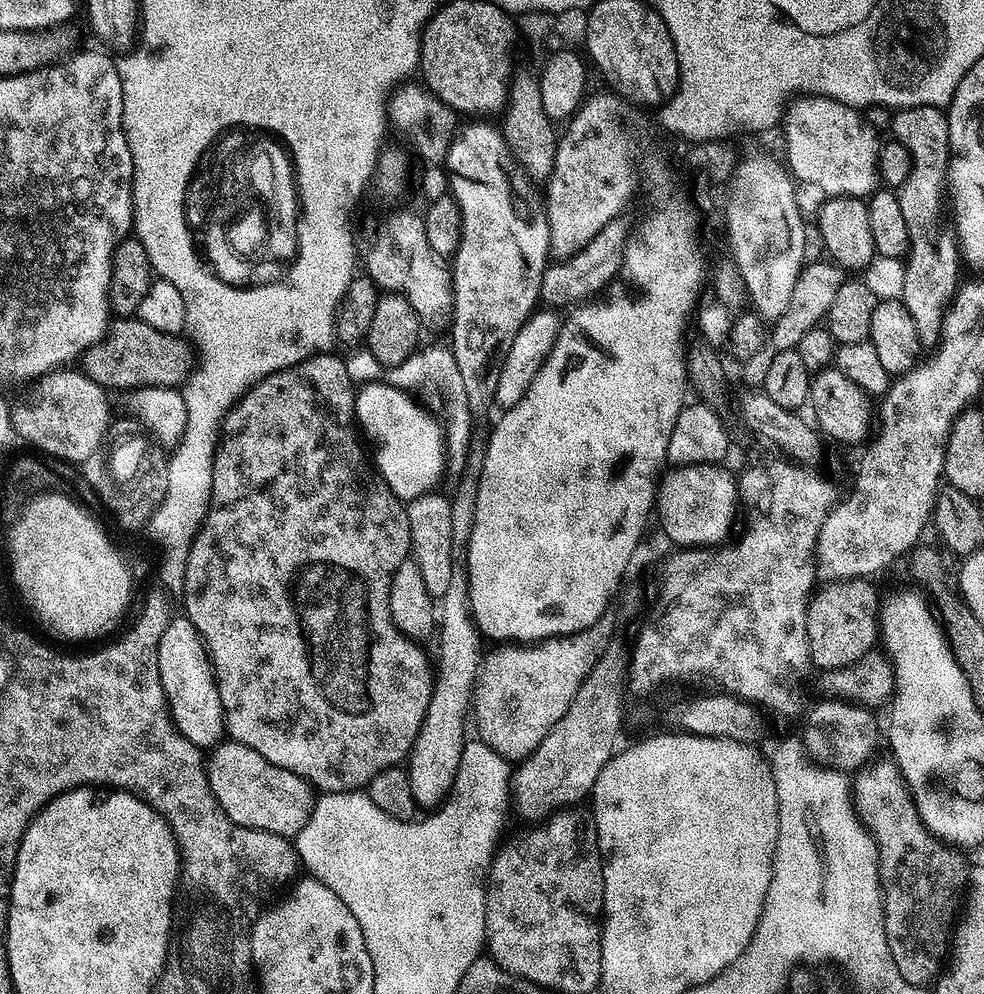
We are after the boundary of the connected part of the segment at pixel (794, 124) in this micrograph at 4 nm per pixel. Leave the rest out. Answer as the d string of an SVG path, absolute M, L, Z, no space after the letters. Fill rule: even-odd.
M825 96L793 99L787 105L782 117L784 144L788 147L788 162L786 161L786 164L791 175L801 185L803 185L802 183L813 184L814 187L821 188L825 197L859 196L867 198L877 191L878 154L882 140L881 137L876 137L875 130L860 116L863 115L857 109Z

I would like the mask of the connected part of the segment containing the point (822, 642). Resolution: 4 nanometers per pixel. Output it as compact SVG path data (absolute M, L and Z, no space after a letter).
M861 578L859 580L834 580L825 583L824 588L817 587L811 593L808 609L806 610L806 634L808 635L808 655L813 665L817 664L817 669L823 670L825 668L841 668L842 666L850 666L854 662L858 662L858 658L862 658L867 652L873 651L878 644L878 599L876 600L876 592L872 589L873 581L868 578Z

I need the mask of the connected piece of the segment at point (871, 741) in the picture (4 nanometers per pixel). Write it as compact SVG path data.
M821 699L821 704L808 716L808 725L804 728L802 743L809 760L824 769L835 769L845 774L855 773L869 763L876 748L876 720L871 711L861 708L858 704L849 704L847 700Z

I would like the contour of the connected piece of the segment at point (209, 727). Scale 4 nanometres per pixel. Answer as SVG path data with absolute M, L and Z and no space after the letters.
M183 614L173 615L162 634L162 642L158 642L158 674L176 729L202 750L211 750L221 743L226 733L216 674L212 670L208 649L204 647L204 639Z

